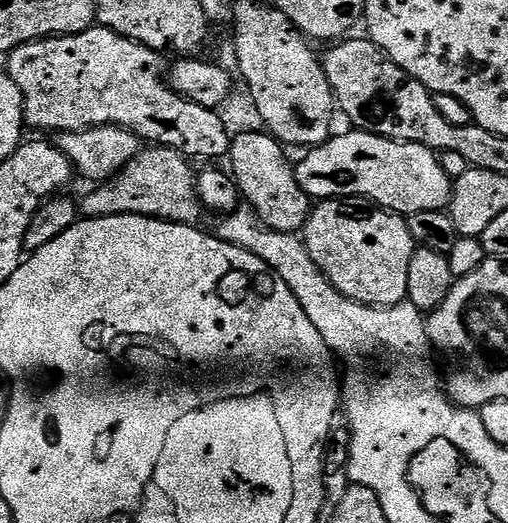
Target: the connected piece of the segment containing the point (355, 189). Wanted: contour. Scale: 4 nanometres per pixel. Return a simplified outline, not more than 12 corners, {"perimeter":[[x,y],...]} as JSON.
{"perimeter":[[349,131],[294,177],[312,199],[445,210],[435,150]]}

